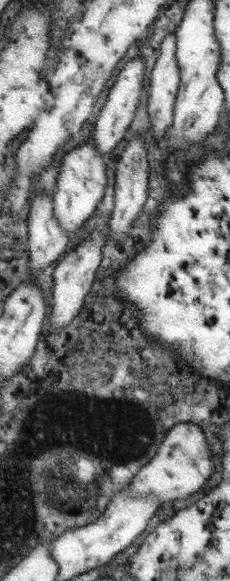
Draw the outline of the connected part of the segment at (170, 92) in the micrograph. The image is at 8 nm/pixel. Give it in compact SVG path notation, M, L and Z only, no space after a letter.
M167 33L159 47L161 53L149 79L150 89L147 99L147 114L151 121L149 131L155 135L158 142L161 142L165 135L165 129L173 123L173 106L181 80L176 49L176 33Z

